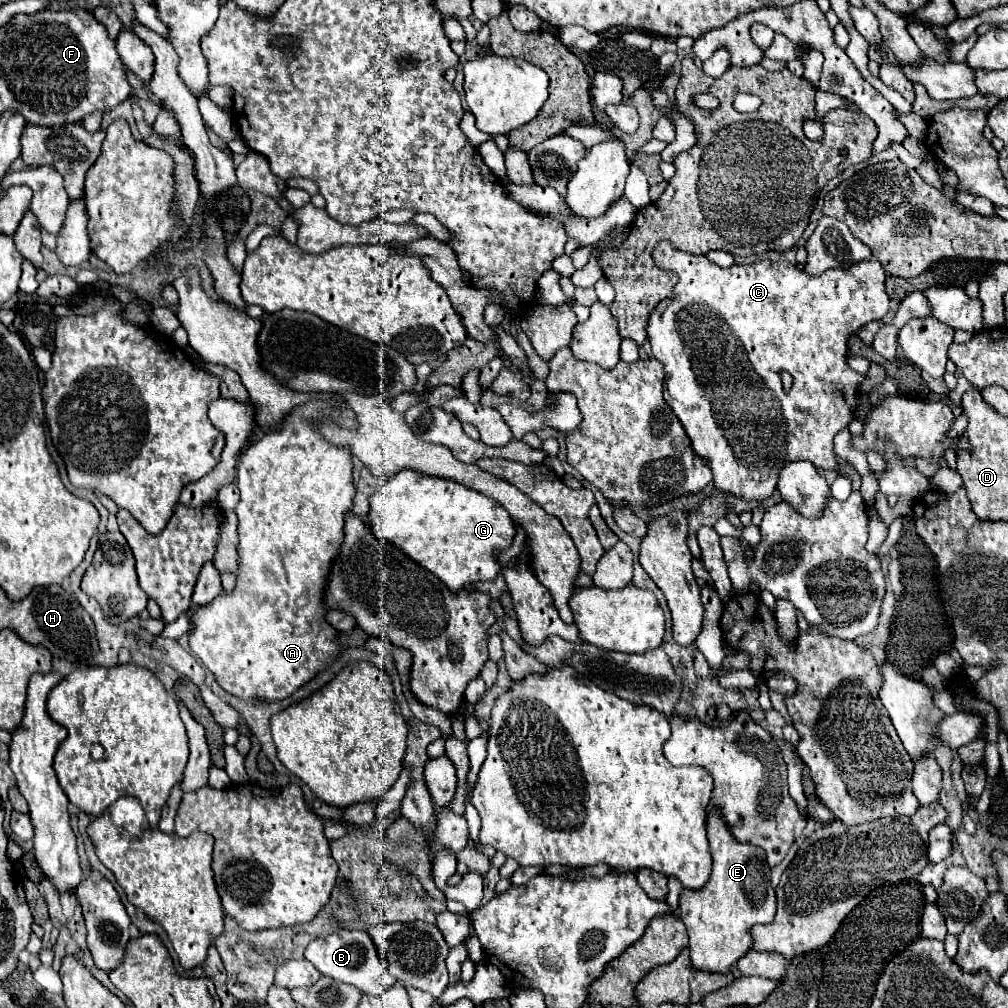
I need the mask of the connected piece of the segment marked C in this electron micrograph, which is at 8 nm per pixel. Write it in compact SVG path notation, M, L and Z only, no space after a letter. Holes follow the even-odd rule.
M662 240L654 248L652 258L654 258L654 262L660 270L672 270L680 278L680 282L674 286L672 296L662 300L652 310L650 320L648 320L648 328L646 328L650 346L652 346L652 354L654 354L656 360L660 360L664 364L664 372L666 372L663 398L668 402L668 406L674 410L678 420L682 422L684 430L688 432L688 436L692 440L692 448L696 450L696 454L710 462L710 468L714 472L714 484L720 490L732 492L734 496L740 496L744 500L760 500L762 502L776 488L780 466L784 466L792 460L808 460L818 470L834 470L836 460L834 460L832 438L836 436L838 430L846 428L848 422L852 420L854 408L856 408L856 402L858 402L856 386L864 380L862 374L856 374L854 370L850 370L846 366L846 350L848 350L846 342L852 334L856 334L868 322L880 320L888 312L888 304L890 304L890 298L884 290L886 274L884 274L880 262L870 258L870 260L864 260L860 264L850 266L848 270L828 270L822 276L808 276L804 270L800 270L798 266L794 266L790 262L770 262L770 260L762 260L762 262L756 262L756 264L734 264L730 268L720 268L714 262L710 262L706 256L694 256L694 254L682 252L682 250L674 248L672 244L668 244L666 240ZM780 370L790 372L792 378L794 378L794 384L788 392L784 390L782 380L778 376Z

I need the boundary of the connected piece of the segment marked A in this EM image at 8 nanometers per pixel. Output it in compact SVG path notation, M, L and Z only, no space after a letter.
M310 400L304 406L296 406L286 416L280 432L270 430L240 454L240 476L236 480L240 490L240 502L236 506L236 588L232 594L222 592L212 604L198 608L192 614L192 652L210 672L214 672L218 684L226 692L244 700L282 700L306 684L316 672L324 670L340 652L336 640L338 632L324 620L326 608L322 606L322 588L332 556L340 550L344 514L352 510L356 488L352 484L352 452L346 446L326 440L320 430L324 420L336 420L340 428L352 432L358 428L356 414L346 404L340 404L340 408L334 410L324 400Z

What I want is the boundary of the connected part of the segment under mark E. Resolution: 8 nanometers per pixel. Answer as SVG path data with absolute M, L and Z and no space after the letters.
M708 804L706 818L708 840L714 858L712 874L706 886L700 890L682 890L678 916L686 924L690 936L688 948L692 964L708 972L728 972L732 966L736 966L738 958L742 958L752 948L748 930L754 924L768 924L774 918L776 898L770 884L770 866L766 862L764 850L754 844L738 842L732 836L728 824L724 824L716 804Z

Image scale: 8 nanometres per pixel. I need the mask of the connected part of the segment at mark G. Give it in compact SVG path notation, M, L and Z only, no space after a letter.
M402 470L390 476L388 482L372 496L370 520L378 538L382 538L384 542L392 542L400 550L408 552L412 560L428 568L452 590L460 590L468 582L494 580L502 570L500 552L504 552L516 536L514 520L510 518L506 508L500 506L496 500L472 488L464 488L454 480L436 478L414 470Z

